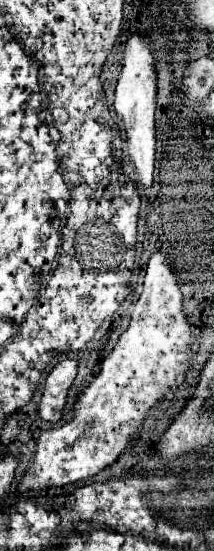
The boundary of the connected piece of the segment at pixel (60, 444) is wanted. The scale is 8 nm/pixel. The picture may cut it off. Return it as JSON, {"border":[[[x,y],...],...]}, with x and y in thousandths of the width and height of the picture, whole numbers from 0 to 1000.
{"border":[[[734,456],[687,477],[668,532],[631,550],[603,597],[565,608],[519,644],[472,655],[472,677],[369,721],[341,764],[182,789],[154,844],[89,887],[126,891],[350,877],[519,844],[640,793],[706,742],[743,728],[808,721],[818,710],[864,699],[874,673],[921,644],[893,626],[893,590],[855,568],[855,532],[818,488],[780,466]]]}

